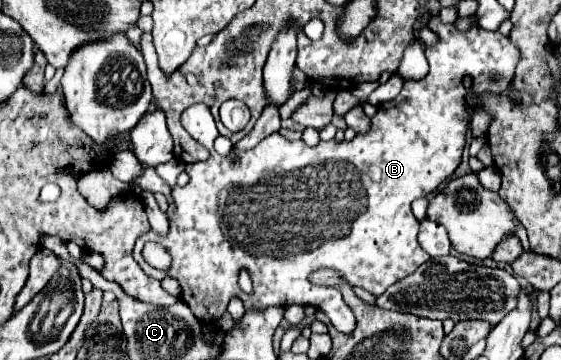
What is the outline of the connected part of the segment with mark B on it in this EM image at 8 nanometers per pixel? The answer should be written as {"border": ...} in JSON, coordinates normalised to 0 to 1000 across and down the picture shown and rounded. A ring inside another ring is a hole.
{"border":[[[783,47],[765,58],[765,81],[783,97],[783,119],[758,136],[765,203],[747,225],[722,225],[704,275],[672,297],[672,314],[661,331],[661,364],[654,375],[636,375],[622,397],[597,397],[597,386],[590,386],[551,408],[540,392],[515,392],[497,369],[487,369],[447,419],[430,425],[422,453],[412,453],[412,431],[394,436],[380,414],[380,392],[390,364],[373,297],[351,286],[330,303],[323,325],[326,353],[344,386],[365,403],[376,431],[369,447],[330,458],[330,481],[340,492],[337,508],[330,519],[308,519],[305,536],[316,586],[301,608],[301,653],[283,658],[280,647],[266,642],[244,664],[241,725],[251,736],[251,747],[283,781],[294,769],[316,775],[326,836],[340,853],[351,886],[365,897],[387,892],[405,858],[408,831],[422,819],[437,842],[437,858],[472,858],[480,847],[558,847],[583,869],[601,919],[626,925],[633,914],[633,881],[615,847],[608,808],[597,797],[561,792],[554,786],[551,764],[569,747],[594,747],[615,786],[640,792],[665,819],[679,819],[686,797],[733,764],[750,731],[765,725],[765,708],[743,669],[747,614],[733,586],[733,564],[743,547],[758,547],[775,531],[779,514],[804,492],[822,453],[832,342],[840,331],[825,219],[836,203],[854,203],[854,214],[843,214],[843,253],[893,258],[904,247],[918,203],[925,142],[889,86],[865,86],[854,69],[840,75],[836,86],[818,86],[811,69],[786,64]],[[426,658],[444,658],[444,681],[426,675]],[[266,669],[276,669],[301,697],[305,742],[298,753],[276,747],[255,719],[251,697]],[[430,747],[447,758],[447,819],[422,786]]]}

